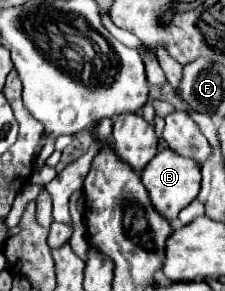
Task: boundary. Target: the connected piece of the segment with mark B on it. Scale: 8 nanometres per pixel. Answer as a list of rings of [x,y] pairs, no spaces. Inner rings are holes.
[[[161,150],[151,162],[149,166],[145,166],[145,170],[141,172],[141,180],[143,186],[149,192],[151,204],[153,208],[167,218],[169,222],[173,222],[177,218],[177,214],[197,198],[199,194],[199,182],[201,182],[201,166],[189,158],[181,158],[179,154],[173,154],[173,150]]]

